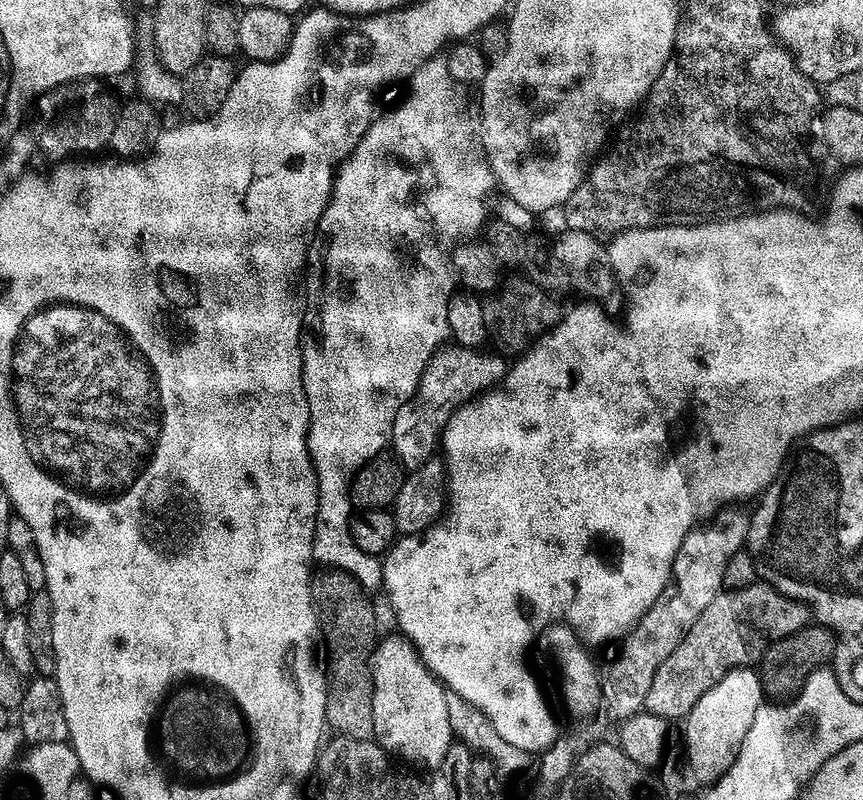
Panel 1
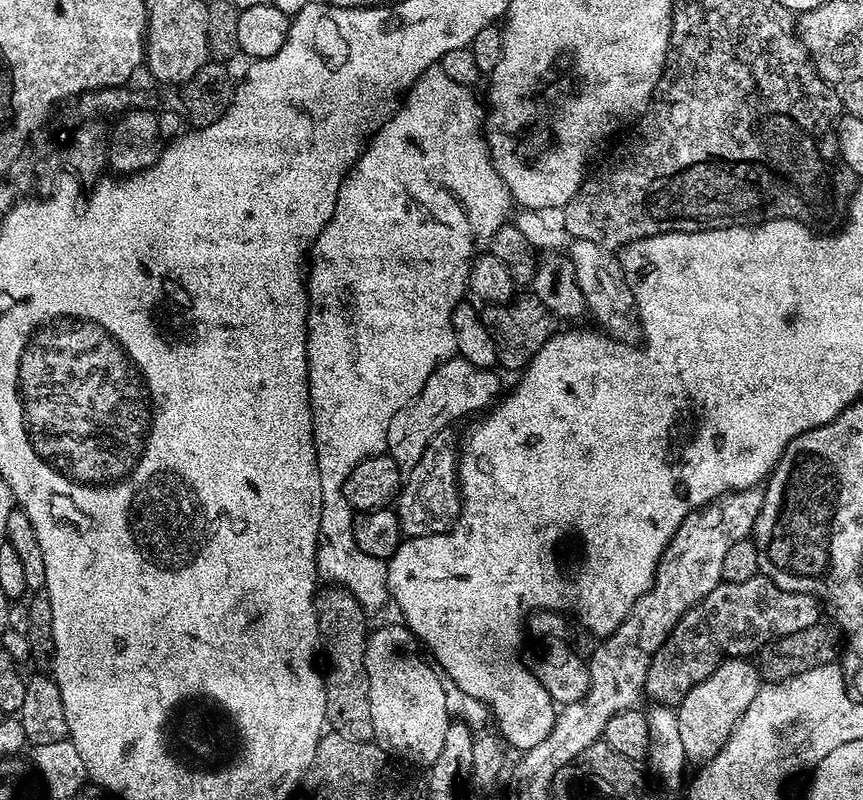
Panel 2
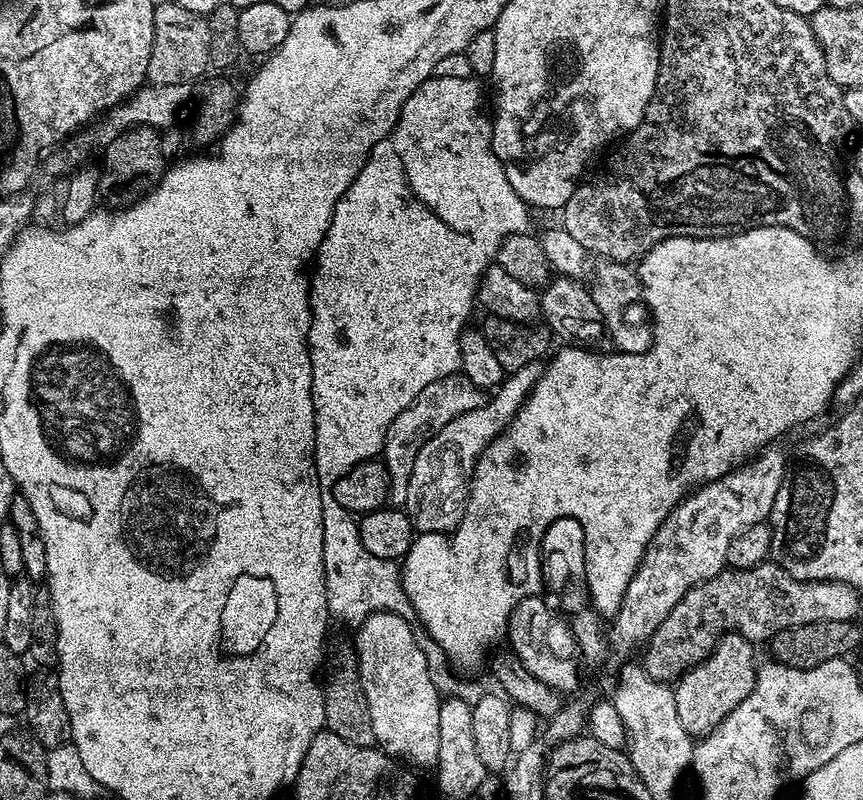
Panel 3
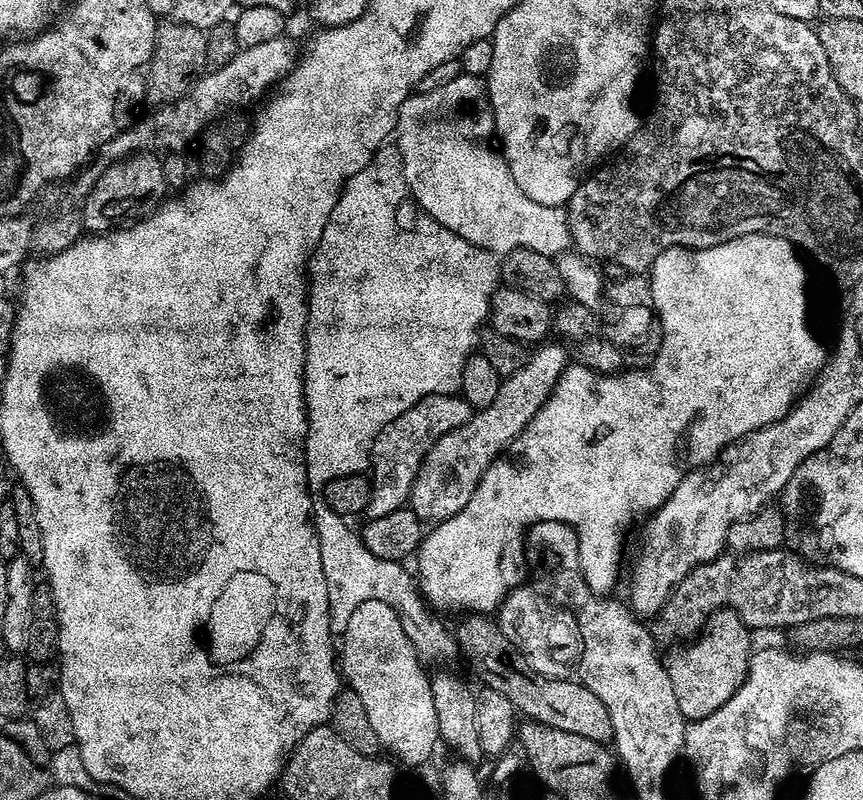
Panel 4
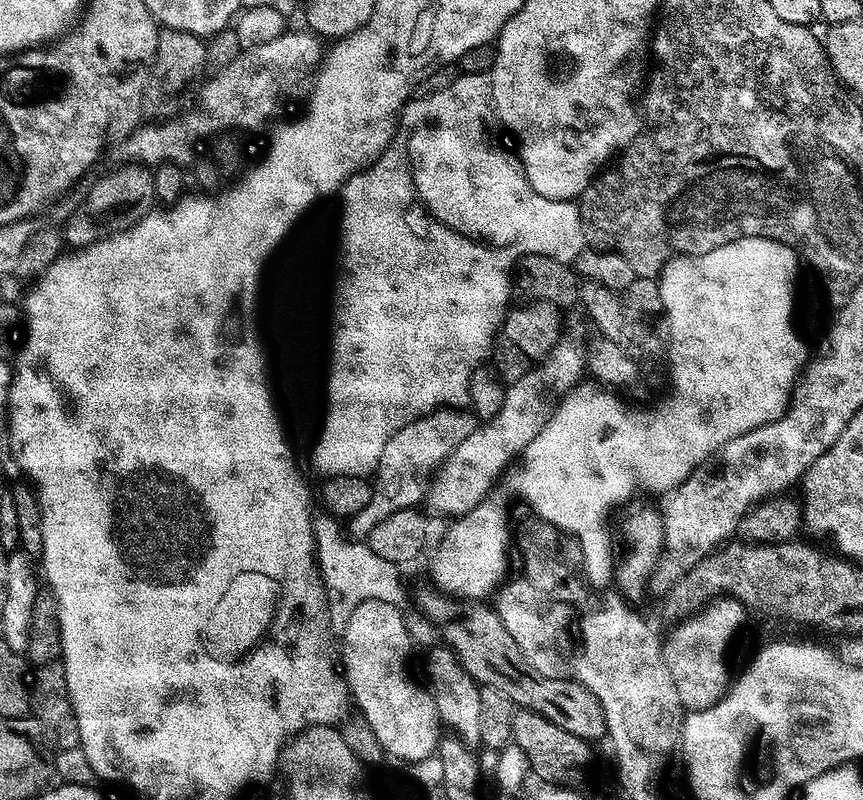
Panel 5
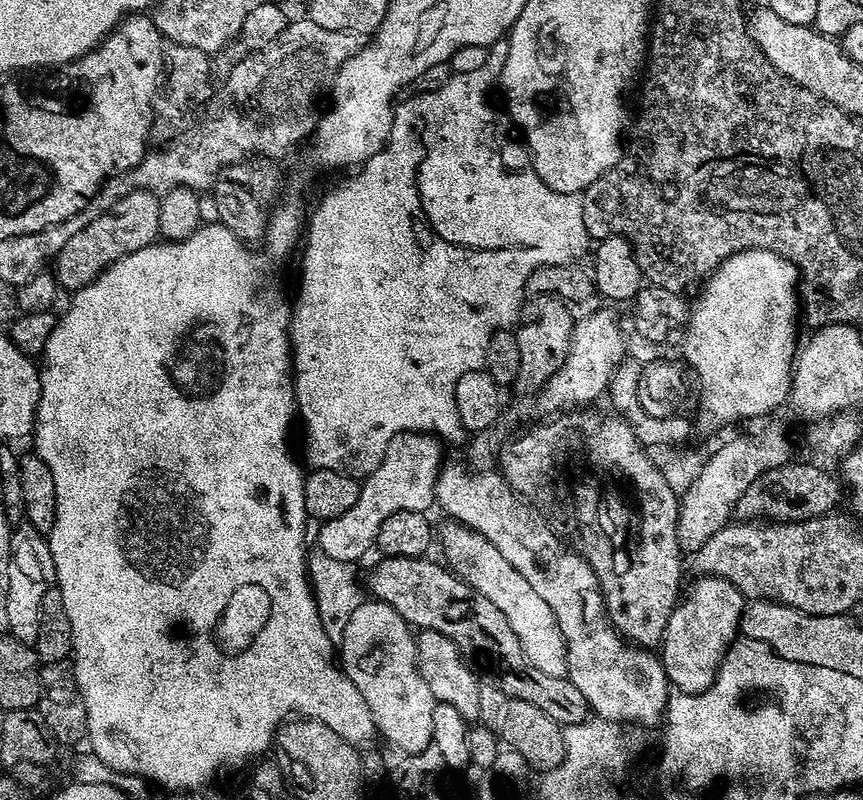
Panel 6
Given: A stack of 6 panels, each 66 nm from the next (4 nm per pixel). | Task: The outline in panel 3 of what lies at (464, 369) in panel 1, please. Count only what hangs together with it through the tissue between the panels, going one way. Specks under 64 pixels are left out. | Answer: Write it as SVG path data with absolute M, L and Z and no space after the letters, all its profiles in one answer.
M453 374L442 377L438 382L426 386L426 390L415 400L415 402L389 426L388 433L384 439L384 451L382 462L388 468L388 473L392 479L392 490L390 500L393 505L403 505L406 498L406 490L410 482L410 474L414 470L414 458L418 458L418 450L438 430L442 430L454 418L459 418L461 414L467 414L469 410L478 410L486 399L485 389L474 386L474 382L467 380L462 374Z

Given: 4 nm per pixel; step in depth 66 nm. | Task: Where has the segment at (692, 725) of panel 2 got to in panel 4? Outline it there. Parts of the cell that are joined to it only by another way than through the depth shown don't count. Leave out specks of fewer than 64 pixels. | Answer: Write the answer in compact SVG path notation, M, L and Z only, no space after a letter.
M721 608L706 621L699 635L676 646L681 646L681 648L674 649L669 656L666 656L670 686L674 686L674 698L678 698L678 710L682 710L685 721L701 720L714 714L714 710L718 710L723 704L730 702L730 698L738 690L738 686L742 686L742 682L748 677L748 661L750 653L753 651L752 640L748 635L750 635L750 629L742 622L740 615L730 608Z

